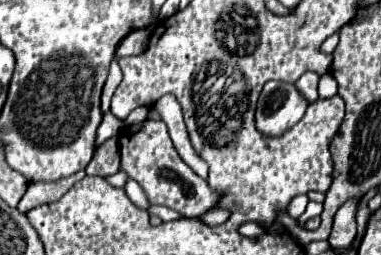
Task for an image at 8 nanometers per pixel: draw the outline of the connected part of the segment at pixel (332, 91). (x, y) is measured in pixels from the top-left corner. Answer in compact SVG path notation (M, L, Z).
M327 73L320 77L318 83L319 98L327 99L333 97L338 92L338 84L331 73Z

